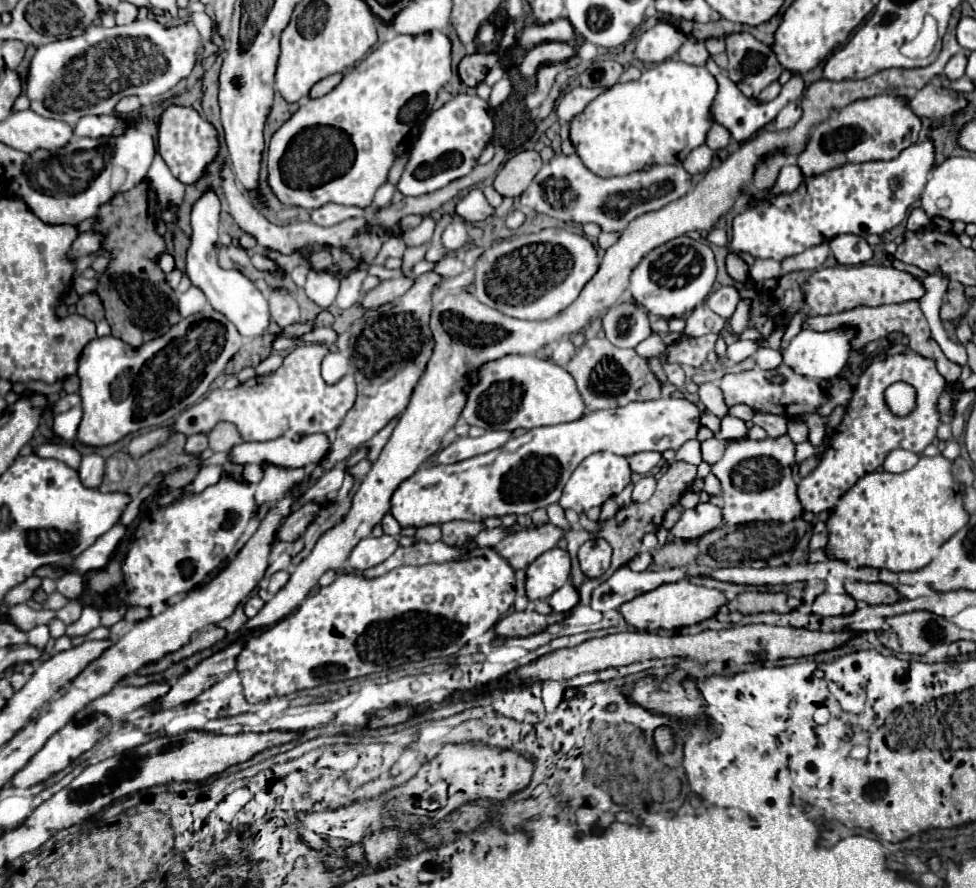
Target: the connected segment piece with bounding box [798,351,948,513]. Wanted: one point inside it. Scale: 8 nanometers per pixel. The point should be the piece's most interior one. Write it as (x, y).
(868, 431)

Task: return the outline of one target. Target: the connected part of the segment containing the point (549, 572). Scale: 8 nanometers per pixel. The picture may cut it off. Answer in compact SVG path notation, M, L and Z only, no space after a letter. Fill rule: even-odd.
M554 547L544 551L526 569L526 593L528 599L546 599L560 589L570 577L570 555L566 549Z

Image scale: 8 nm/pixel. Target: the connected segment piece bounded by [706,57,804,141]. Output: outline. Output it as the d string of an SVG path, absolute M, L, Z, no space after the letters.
M708 57L706 61L706 69L716 77L718 81L718 95L714 99L714 105L712 105L712 119L724 127L728 127L732 139L736 141L744 141L748 137L752 137L758 129L762 129L766 123L770 123L772 119L776 119L776 115L780 113L780 109L790 103L790 101L798 101L800 99L800 93L804 91L804 81L800 75L792 75L792 79L782 87L780 95L770 101L770 103L758 103L758 101L752 101L752 99L744 99L744 95L740 95L740 89L724 75L724 71L720 71L720 67L714 63L712 57Z

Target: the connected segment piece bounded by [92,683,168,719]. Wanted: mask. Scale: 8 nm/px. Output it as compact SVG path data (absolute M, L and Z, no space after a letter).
M148 683L144 687L130 687L130 685L116 685L108 695L102 695L92 701L94 711L108 715L110 719L122 719L124 715L152 703L168 691L166 683Z

